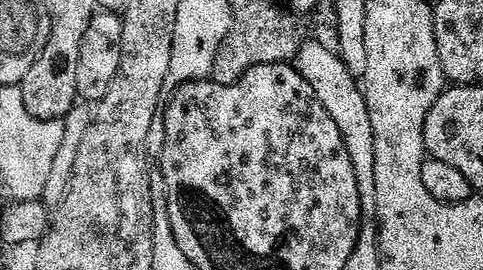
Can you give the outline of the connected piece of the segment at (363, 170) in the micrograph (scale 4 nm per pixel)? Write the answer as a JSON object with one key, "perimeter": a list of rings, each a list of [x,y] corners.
{"perimeter":[[[308,40],[303,43],[294,65],[296,71],[312,85],[318,100],[340,126],[348,145],[350,160],[354,160],[354,176],[358,176],[358,192],[364,202],[362,212],[368,216],[373,213],[373,203],[376,201],[376,137],[361,83],[338,55],[336,50],[327,50],[322,44]]]}

